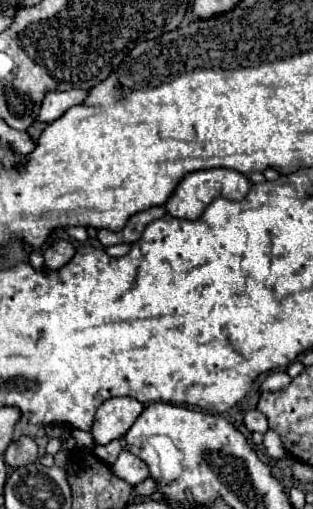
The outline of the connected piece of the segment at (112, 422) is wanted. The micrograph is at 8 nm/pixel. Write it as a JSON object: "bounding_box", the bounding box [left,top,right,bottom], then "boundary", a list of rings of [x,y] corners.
{"bounding_box":[92,397,144,445],"boundary":[[[130,397],[108,399],[96,411],[96,419],[92,425],[92,435],[98,445],[106,445],[116,437],[122,437],[134,423],[134,419],[142,413],[144,403]]]}

